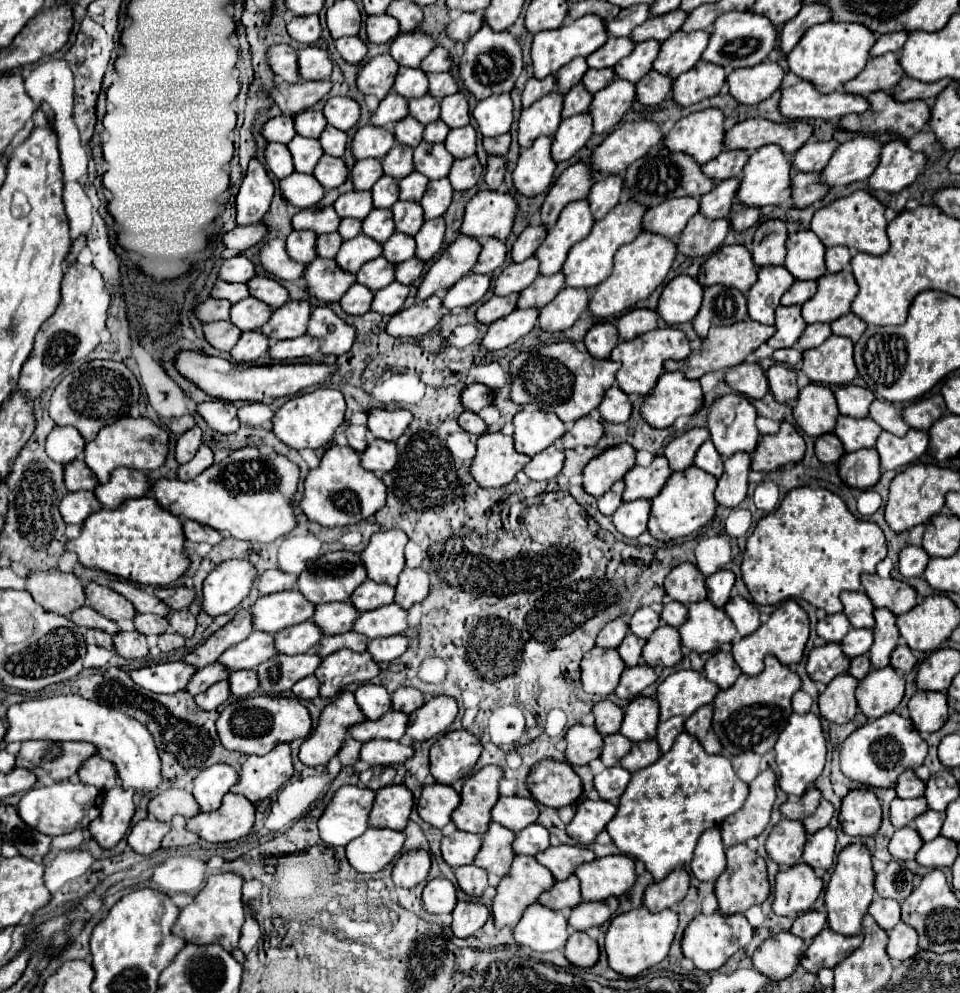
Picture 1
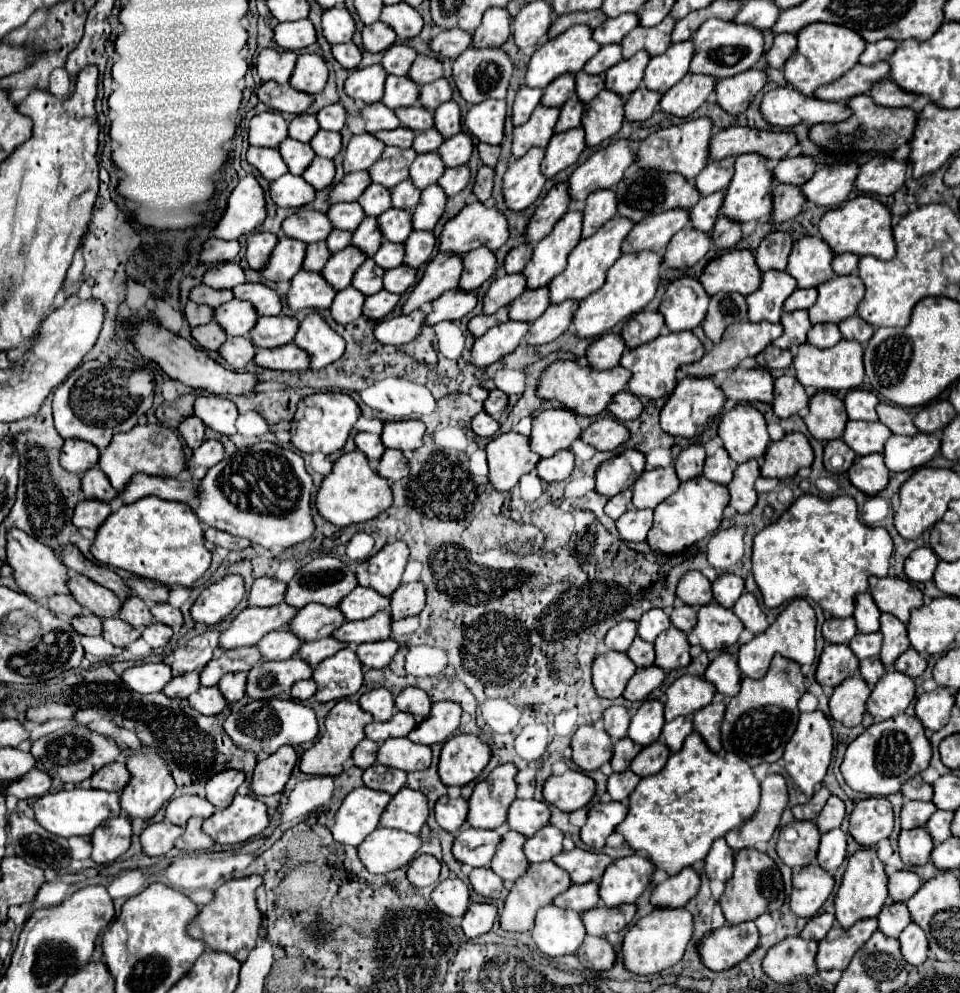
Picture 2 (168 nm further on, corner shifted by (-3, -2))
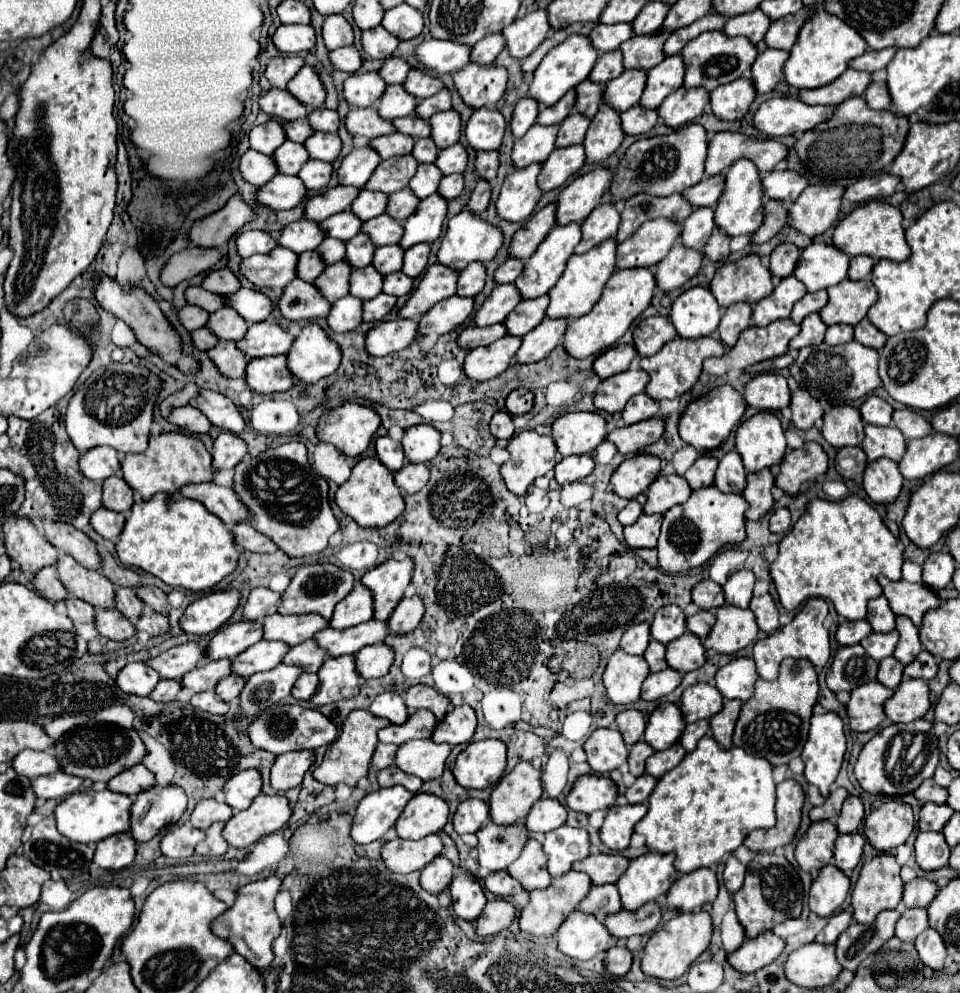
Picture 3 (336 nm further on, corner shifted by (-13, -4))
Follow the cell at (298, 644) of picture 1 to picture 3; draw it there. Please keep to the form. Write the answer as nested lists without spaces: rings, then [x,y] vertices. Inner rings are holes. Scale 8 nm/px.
[[[261,640],[259,644],[247,648],[245,652],[241,652],[239,656],[235,656],[231,660],[231,674],[241,676],[241,678],[249,678],[251,674],[271,670],[283,660],[287,650],[289,650],[289,646],[283,642]]]

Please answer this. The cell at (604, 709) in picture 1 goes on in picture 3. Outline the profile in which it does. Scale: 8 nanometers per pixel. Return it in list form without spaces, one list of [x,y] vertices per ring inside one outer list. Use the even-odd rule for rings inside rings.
[[[623,710],[617,714],[617,726],[627,746],[633,746],[635,742],[641,740],[645,732],[645,724],[647,724],[645,714],[641,714],[639,710]]]

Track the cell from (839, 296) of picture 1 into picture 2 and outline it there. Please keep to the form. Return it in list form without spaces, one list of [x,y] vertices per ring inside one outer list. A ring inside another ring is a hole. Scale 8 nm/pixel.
[[[833,276],[829,282],[817,286],[817,302],[809,308],[809,320],[813,324],[833,322],[839,324],[841,320],[855,314],[857,304],[865,294],[865,286],[859,276]]]

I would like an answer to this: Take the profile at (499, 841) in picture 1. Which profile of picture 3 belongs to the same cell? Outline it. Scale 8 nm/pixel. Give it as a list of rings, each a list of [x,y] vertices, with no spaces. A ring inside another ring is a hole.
[[[535,838],[525,844],[521,856],[507,868],[507,872],[519,880],[527,892],[543,890],[551,884],[551,874],[547,872],[547,854]]]

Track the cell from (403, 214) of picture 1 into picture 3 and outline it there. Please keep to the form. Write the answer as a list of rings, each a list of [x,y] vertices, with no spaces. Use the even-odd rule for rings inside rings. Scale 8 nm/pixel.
[[[381,214],[367,220],[361,232],[367,234],[375,246],[385,246],[385,244],[399,244],[399,238],[403,236],[403,226],[399,220],[393,220],[391,216]]]

